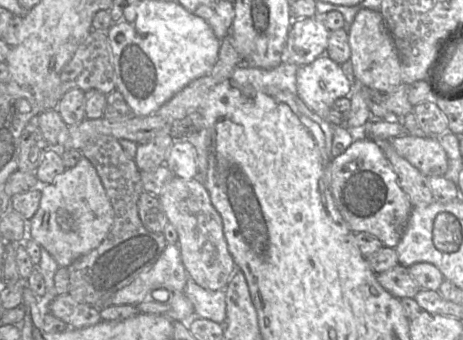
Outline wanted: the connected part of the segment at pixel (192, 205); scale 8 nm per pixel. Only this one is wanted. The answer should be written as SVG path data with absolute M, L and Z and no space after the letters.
M173 177L157 197L169 223L177 231L177 245L188 277L204 289L225 290L237 268L224 236L222 218L212 205L209 192L202 180Z

